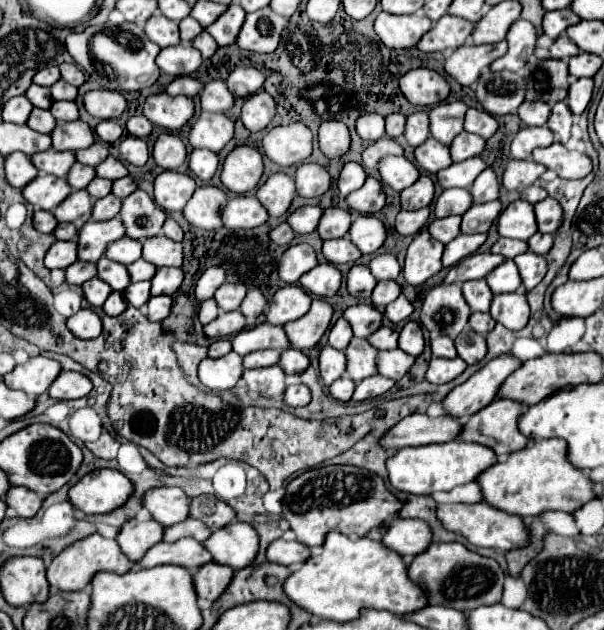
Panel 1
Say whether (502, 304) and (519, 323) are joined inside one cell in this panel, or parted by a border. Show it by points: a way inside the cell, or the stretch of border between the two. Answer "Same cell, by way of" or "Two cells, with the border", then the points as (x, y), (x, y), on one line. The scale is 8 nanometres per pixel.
Same cell, by way of (507, 315)

